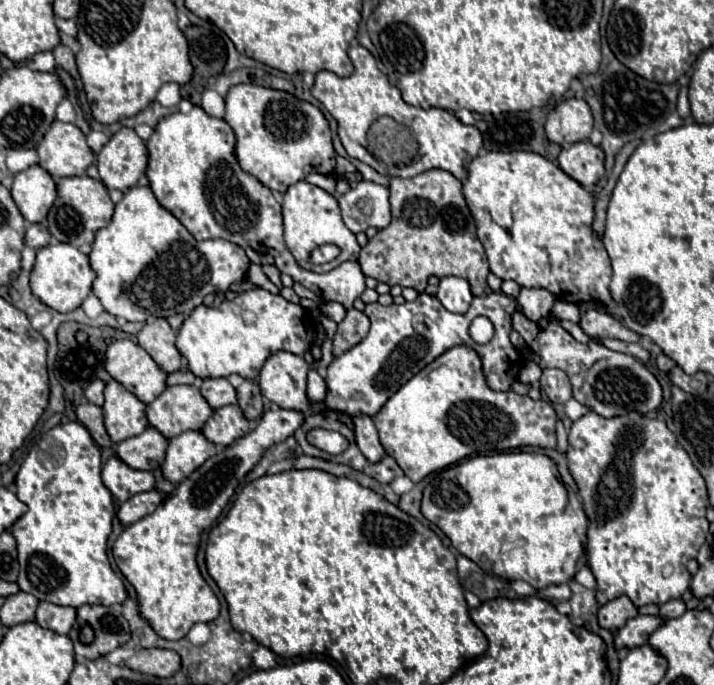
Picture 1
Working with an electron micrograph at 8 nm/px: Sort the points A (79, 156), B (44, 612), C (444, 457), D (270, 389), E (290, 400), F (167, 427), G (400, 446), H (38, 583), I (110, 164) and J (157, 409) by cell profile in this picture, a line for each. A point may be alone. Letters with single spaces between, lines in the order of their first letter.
A
B
C G
D E
F J
H
I

